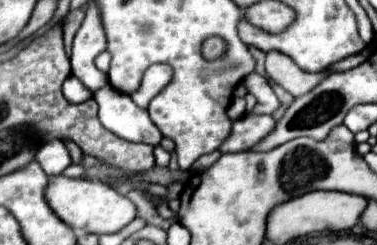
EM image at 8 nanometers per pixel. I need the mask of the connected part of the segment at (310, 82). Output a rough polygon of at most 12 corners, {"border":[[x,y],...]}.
{"border":[[282,52],[266,54],[268,76],[294,98],[310,92],[326,74],[300,70]]}

